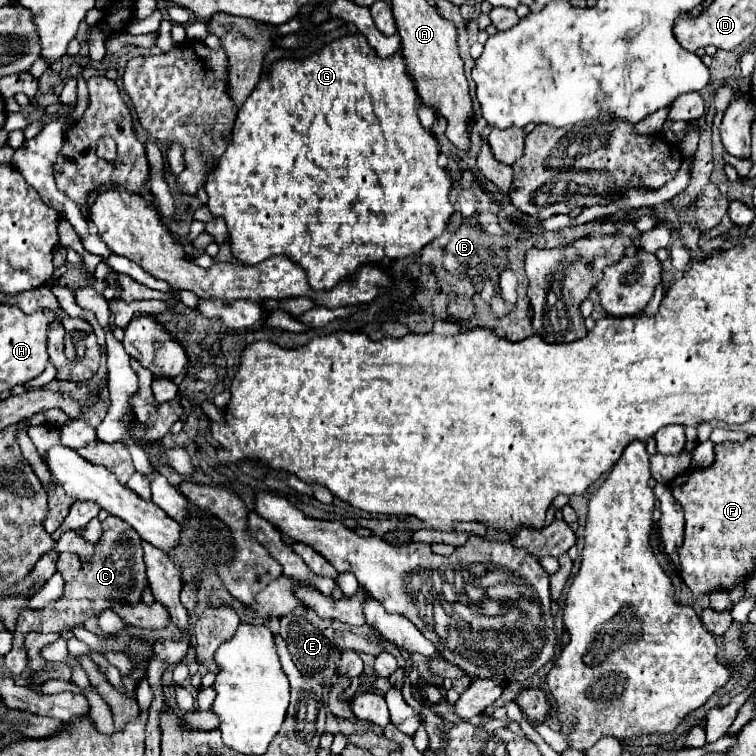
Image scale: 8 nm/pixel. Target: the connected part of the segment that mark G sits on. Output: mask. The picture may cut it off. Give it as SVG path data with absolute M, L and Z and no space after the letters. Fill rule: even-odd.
M361 33L331 41L303 61L283 59L273 63L271 73L261 77L257 87L251 91L251 95L239 109L231 131L231 141L219 159L219 167L205 183L205 191L209 195L209 201L207 201L209 211L215 217L223 217L227 221L231 253L245 265L257 265L273 255L285 255L305 269L309 287L313 291L329 291L339 281L349 277L349 273L355 273L361 265L379 263L381 257L403 259L403 257L417 255L427 243L431 243L445 231L455 207L453 203L449 203L451 179L447 171L439 169L437 165L437 157L439 157L437 139L421 127L415 107L417 107L417 91L415 91L413 79L407 75L403 57L395 53L391 57L381 59L379 55L375 55L375 51L365 41L365 37L361 37Z

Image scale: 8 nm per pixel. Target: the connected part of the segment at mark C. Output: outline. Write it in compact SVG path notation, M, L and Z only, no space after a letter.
M107 517L103 521L103 537L97 543L95 555L89 563L81 561L75 553L59 553L57 571L65 579L65 595L45 609L29 611L23 609L17 619L13 649L3 657L3 665L9 673L23 673L25 669L25 645L23 637L27 633L49 633L81 627L89 617L97 617L101 611L111 609L113 601L121 603L137 603L141 601L143 589L147 587L143 549L139 545L137 531L117 517Z

